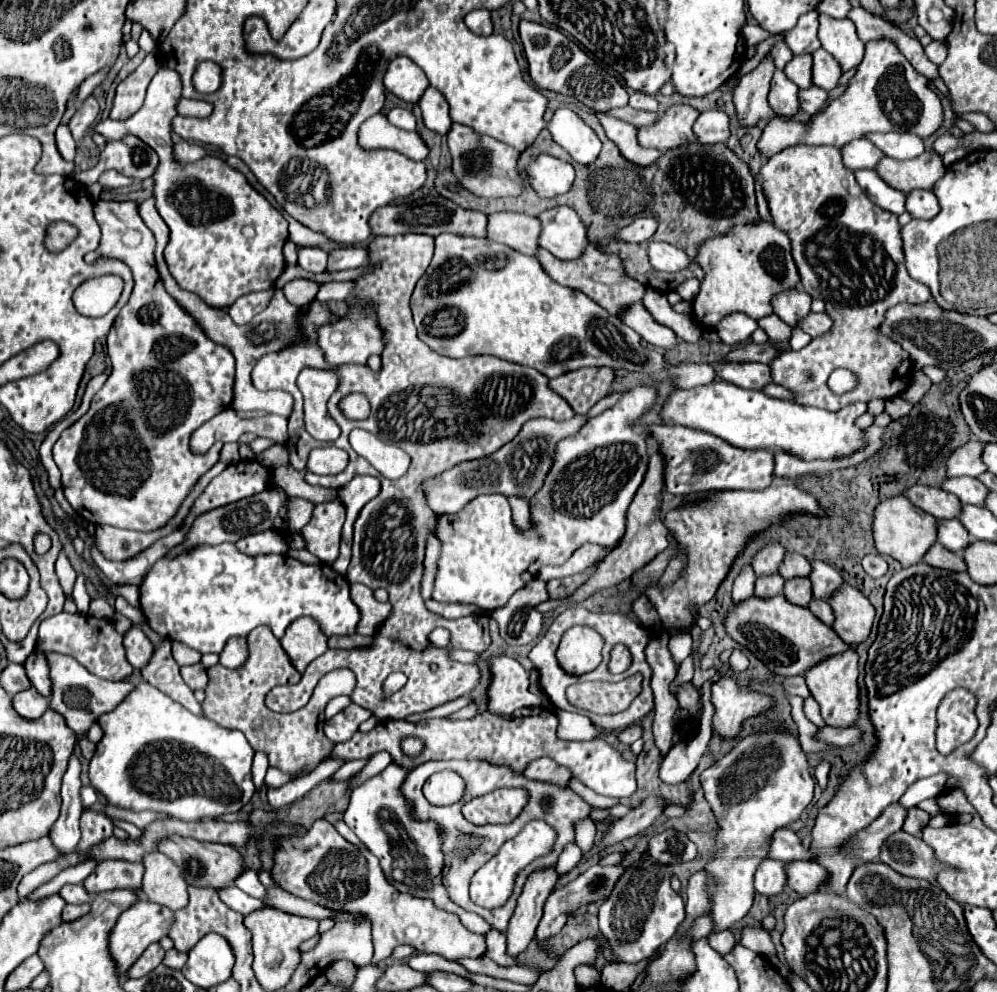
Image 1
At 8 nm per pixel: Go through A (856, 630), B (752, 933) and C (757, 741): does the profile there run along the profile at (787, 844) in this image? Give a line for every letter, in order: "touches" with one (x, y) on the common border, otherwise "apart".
A: apart
B: apart
C: touches (771, 837)

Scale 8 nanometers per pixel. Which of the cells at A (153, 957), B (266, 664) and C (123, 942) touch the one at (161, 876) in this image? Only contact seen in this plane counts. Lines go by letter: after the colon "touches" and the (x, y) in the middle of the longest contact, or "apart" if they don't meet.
A: apart
B: apart
C: touches (158, 903)

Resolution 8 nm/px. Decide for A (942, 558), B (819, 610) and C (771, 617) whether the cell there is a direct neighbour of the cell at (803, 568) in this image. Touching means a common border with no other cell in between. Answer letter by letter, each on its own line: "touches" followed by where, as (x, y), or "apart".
A: apart
B: apart
C: apart

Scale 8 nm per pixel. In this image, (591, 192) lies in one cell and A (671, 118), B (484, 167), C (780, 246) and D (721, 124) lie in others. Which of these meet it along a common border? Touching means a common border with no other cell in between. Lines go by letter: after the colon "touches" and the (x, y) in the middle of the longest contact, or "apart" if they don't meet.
A: touches (679, 146)
B: touches (493, 197)
C: touches (725, 233)
D: touches (710, 144)

